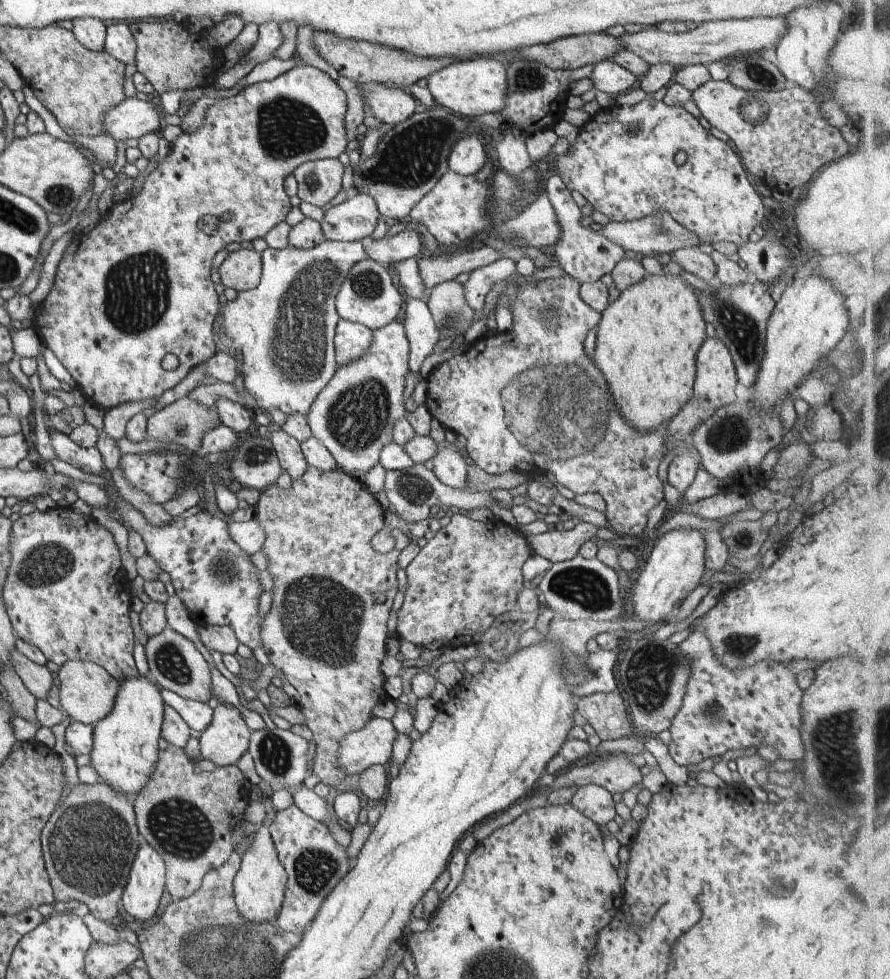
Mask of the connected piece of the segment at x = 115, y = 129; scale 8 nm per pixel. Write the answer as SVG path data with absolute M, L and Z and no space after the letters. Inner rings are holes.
M126 97L105 114L104 126L104 134L110 134L116 142L132 143L145 134L161 132L164 126L162 108L153 99L144 101Z

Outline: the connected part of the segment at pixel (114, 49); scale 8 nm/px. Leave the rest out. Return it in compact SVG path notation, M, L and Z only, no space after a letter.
M123 21L106 27L105 51L125 65L136 62L137 44L129 25Z

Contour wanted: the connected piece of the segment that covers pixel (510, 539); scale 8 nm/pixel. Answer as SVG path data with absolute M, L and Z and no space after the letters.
M461 513L451 514L449 524L435 532L434 538L420 549L405 569L408 587L403 605L397 612L398 638L421 647L428 646L430 642L443 642L447 647L454 638L456 647L474 642L478 644L498 616L518 610L517 596L524 589L522 566L533 556L530 551L527 537L499 519L476 521Z

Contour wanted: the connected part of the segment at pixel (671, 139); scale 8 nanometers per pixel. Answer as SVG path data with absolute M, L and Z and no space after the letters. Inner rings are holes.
M643 99L641 102L629 107L601 108L591 120L586 122L584 126L579 129L578 136L573 144L569 146L566 153L558 155L558 176L563 180L568 190L576 190L587 202L602 212L604 216L608 216L610 221L633 221L641 219L646 215L654 214L657 210L666 211L680 226L687 228L691 233L698 236L701 243L715 243L728 241L734 243L736 246L747 243L748 236L754 230L757 224L766 223L766 218L769 213L771 204L765 198L757 193L750 180L750 175L743 166L741 157L733 150L732 147L724 140L718 139L712 133L706 131L695 116L692 116L684 107L671 107L664 104L664 101L657 101L654 99ZM678 152L686 154L686 162L682 166L676 164L674 156Z

